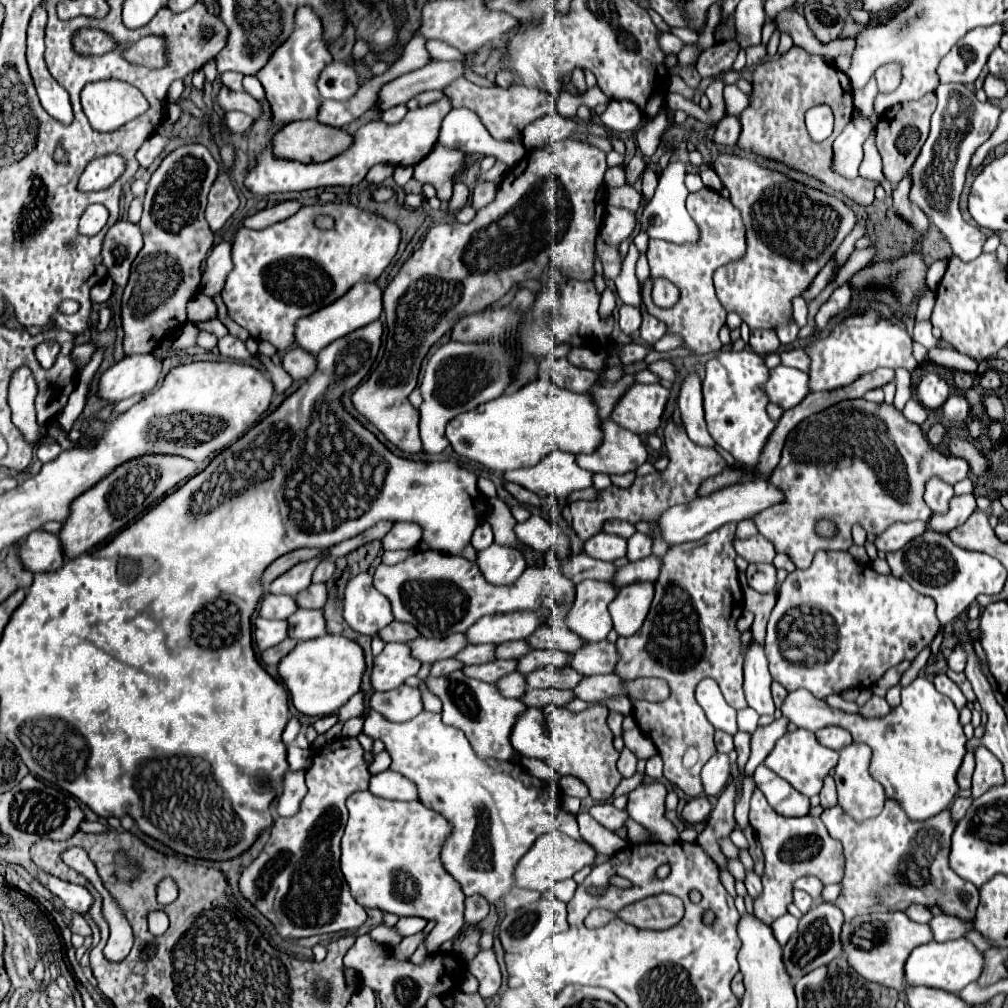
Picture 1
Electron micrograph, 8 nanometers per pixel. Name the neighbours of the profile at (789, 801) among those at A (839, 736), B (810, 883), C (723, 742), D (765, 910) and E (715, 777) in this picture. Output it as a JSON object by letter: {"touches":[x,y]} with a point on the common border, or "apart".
{"A":"apart","B":"apart","C":"apart","D":{"touches":[774,808]},"E":"apart"}

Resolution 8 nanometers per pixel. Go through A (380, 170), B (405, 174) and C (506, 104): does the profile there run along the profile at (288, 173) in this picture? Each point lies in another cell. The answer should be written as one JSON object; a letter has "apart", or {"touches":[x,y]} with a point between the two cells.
{"A":{"touches":[379,163]},"B":{"touches":[403,166]},"C":{"touches":[448,100]}}

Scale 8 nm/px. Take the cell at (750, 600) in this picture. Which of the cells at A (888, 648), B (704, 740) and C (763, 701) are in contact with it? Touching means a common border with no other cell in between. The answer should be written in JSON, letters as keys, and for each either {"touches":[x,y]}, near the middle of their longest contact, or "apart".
{"A":{"touches":[767,620]},"B":{"touches":[742,599]},"C":{"touches":[757,643]}}

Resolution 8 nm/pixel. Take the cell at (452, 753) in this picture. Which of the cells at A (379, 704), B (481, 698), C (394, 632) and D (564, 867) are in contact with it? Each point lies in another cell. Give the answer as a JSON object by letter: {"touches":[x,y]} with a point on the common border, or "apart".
{"A":{"touches":[393,720]},"B":{"touches":[470,742]},"C":"apart","D":{"touches":[532,845]}}

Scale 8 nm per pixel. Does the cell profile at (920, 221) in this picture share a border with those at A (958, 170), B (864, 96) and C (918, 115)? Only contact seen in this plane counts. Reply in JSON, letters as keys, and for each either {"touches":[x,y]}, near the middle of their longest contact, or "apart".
{"A":{"touches":[916,203]},"B":"apart","C":{"touches":[901,178]}}

